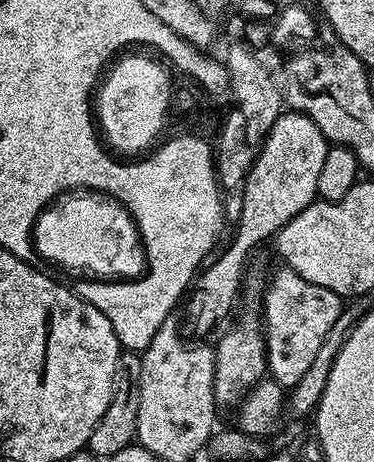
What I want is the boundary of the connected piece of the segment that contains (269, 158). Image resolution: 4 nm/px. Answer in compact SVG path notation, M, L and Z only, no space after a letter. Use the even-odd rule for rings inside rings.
M290 109L279 114L247 175L245 201L234 224L235 237L229 243L235 251L239 251L239 255L251 255L258 243L272 240L293 217L314 203L317 199L317 180L328 146L321 129L317 129L307 115Z

